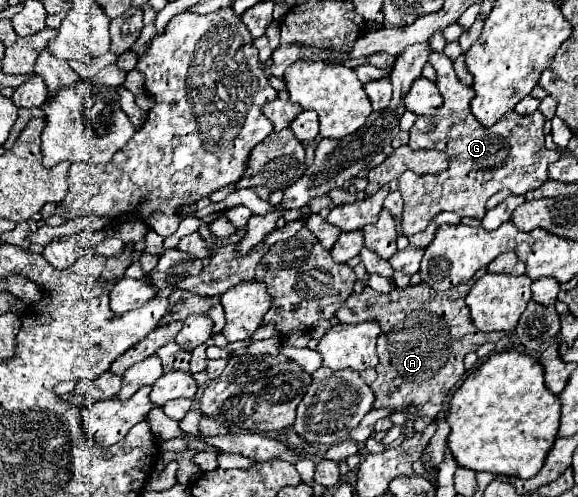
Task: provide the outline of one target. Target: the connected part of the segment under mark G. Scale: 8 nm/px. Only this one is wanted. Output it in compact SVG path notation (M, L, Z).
M432 53L430 55L430 63L434 65L436 73L438 73L438 89L440 95L444 99L444 105L440 109L438 115L434 117L418 117L414 127L410 129L410 147L412 149L438 149L438 151L446 151L450 155L450 169L446 173L438 173L438 175L418 175L418 173L404 173L400 177L400 187L398 191L404 197L404 213L402 213L402 233L404 235L414 235L424 231L430 221L442 213L442 211L454 211L460 217L476 217L482 219L484 217L484 205L488 201L490 195L494 195L500 189L510 189L514 195L526 195L528 191L538 189L548 175L548 165L558 161L562 157L560 151L548 151L544 147L544 117L540 111L532 113L532 115L520 115L516 111L510 111L502 117L502 121L498 121L492 127L484 127L482 123L478 123L470 110L470 102L475 96L475 92L471 86L462 85L454 73L452 61L442 55L442 53Z

